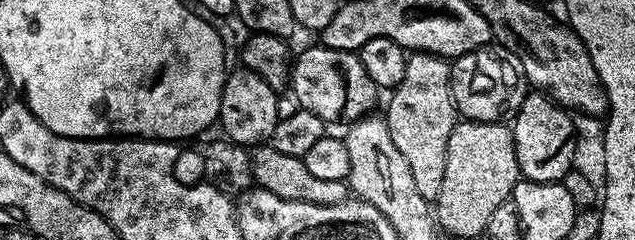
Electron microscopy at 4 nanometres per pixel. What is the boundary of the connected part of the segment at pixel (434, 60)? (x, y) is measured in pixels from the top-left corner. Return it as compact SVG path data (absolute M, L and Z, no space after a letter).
M413 52L406 63L406 75L397 89L391 90L388 101L386 120L390 139L394 139L394 147L402 151L406 163L410 163L410 172L414 175L414 183L418 186L418 195L422 195L429 203L435 202L438 191L442 191L442 175L446 175L446 147L450 143L450 135L454 131L458 114L452 98L452 66L443 57L434 53Z

